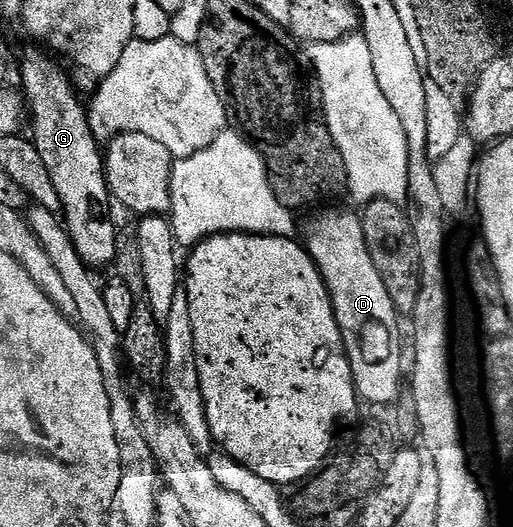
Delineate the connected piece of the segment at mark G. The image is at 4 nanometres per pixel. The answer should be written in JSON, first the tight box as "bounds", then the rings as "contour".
{"bounds":[20,52,118,269],"contour":[[[28,52],[20,68],[20,80],[24,83],[22,95],[30,113],[30,124],[32,120],[30,139],[36,145],[38,154],[42,154],[46,170],[50,170],[50,182],[54,182],[54,190],[60,199],[62,223],[68,229],[74,250],[82,262],[93,269],[103,264],[111,265],[116,258],[118,227],[108,217],[107,201],[110,195],[105,176],[105,157],[101,145],[92,134],[85,105],[80,105],[81,97],[69,73],[63,72],[51,60],[53,57],[48,56]]]}

